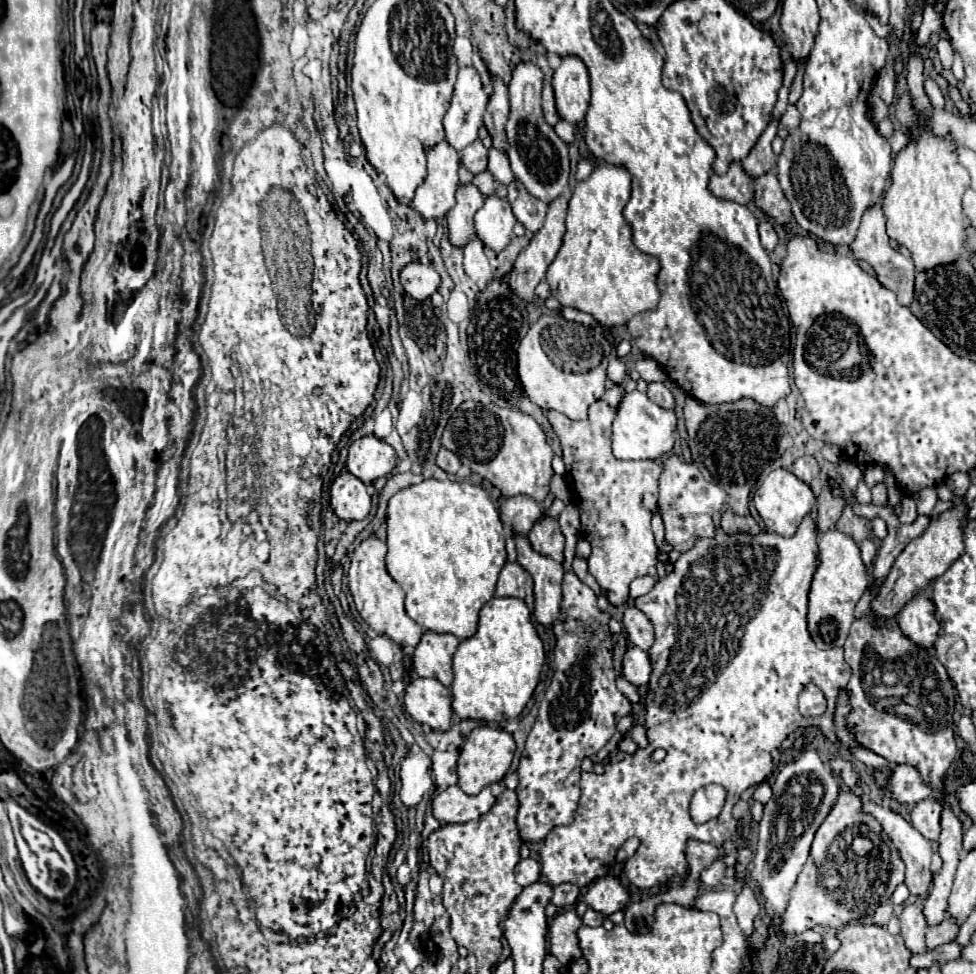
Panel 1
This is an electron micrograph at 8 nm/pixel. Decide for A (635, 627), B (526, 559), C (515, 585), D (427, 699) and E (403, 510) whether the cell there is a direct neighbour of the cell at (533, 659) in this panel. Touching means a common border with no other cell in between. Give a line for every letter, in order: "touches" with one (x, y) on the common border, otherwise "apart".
A: apart
B: touches (532, 616)
C: touches (511, 597)
D: touches (451, 702)
E: touches (478, 620)

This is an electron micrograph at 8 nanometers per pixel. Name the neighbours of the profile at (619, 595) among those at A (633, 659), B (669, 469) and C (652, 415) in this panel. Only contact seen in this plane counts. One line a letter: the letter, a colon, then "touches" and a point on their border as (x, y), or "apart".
A: apart
B: touches (657, 485)
C: touches (623, 458)

